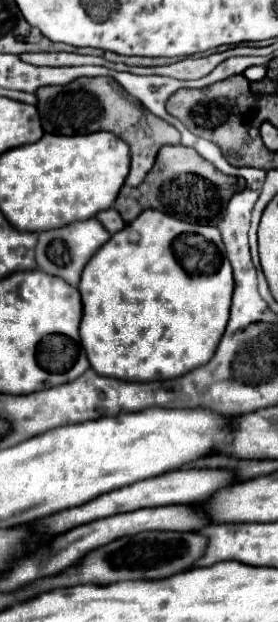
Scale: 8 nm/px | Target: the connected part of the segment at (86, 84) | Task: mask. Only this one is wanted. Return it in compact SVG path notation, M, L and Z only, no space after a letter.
M80 77L68 85L56 87L40 87L36 91L38 97L38 113L42 121L42 129L54 135L84 135L96 131L110 131L130 147L130 173L126 185L136 187L142 183L146 173L152 169L156 153L164 145L178 145L180 133L176 127L150 115L138 99L126 95L112 77Z

